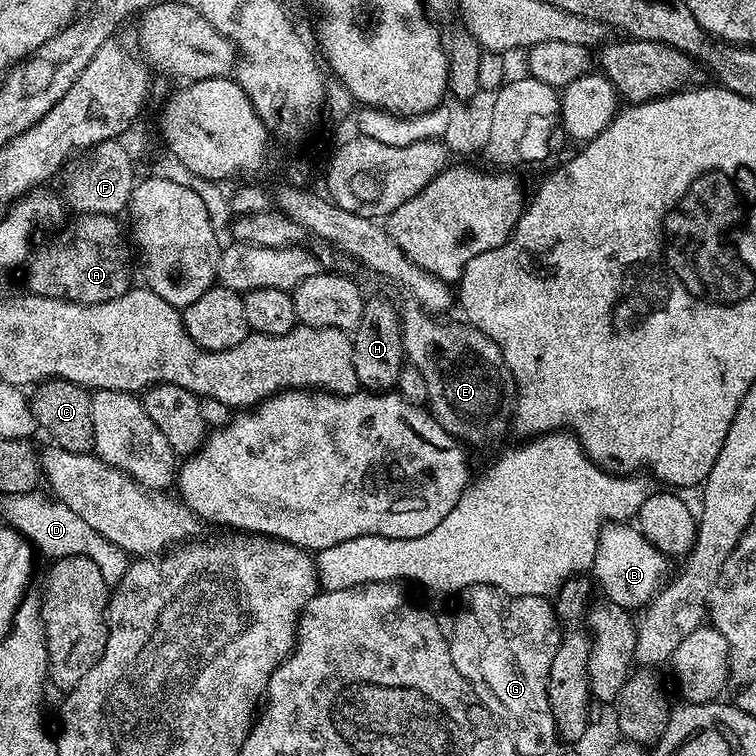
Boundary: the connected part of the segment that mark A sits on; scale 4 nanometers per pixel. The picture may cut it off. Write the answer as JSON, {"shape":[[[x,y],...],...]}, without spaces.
{"shape":[[[86,213],[75,217],[76,229],[65,238],[61,244],[48,244],[45,248],[37,247],[27,261],[29,293],[38,296],[53,296],[59,300],[72,300],[75,304],[101,304],[110,302],[128,289],[133,287],[132,280],[132,252],[123,240],[126,232],[120,229],[120,224],[115,215],[104,213]]]}

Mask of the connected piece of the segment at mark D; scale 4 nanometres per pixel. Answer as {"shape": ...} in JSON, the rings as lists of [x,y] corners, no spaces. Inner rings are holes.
{"shape":[[[33,490],[4,496],[2,502],[4,502],[5,516],[3,519],[28,539],[28,543],[39,555],[41,552],[44,556],[52,556],[55,561],[61,560],[64,556],[88,557],[98,564],[103,580],[110,586],[119,584],[128,572],[130,563],[128,553],[91,529],[78,514],[74,514],[74,510],[70,510],[70,506],[66,506],[61,500],[53,499],[48,494],[43,496],[40,490]]]}

